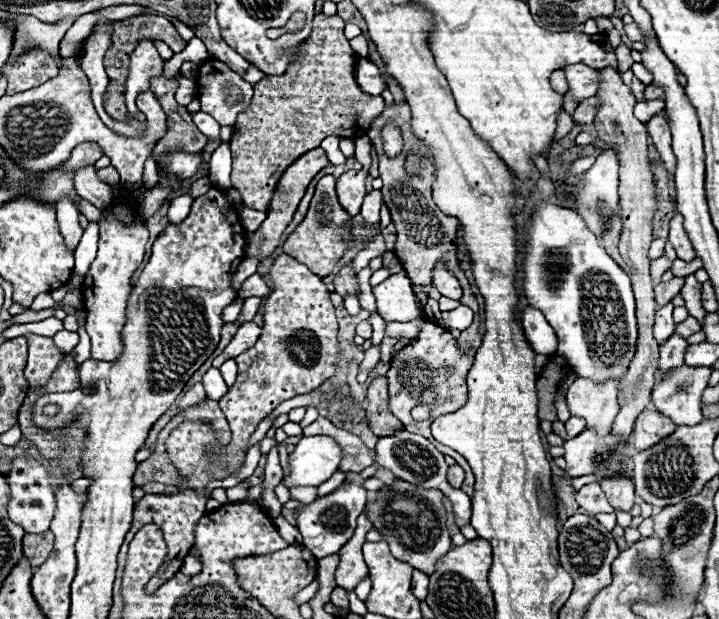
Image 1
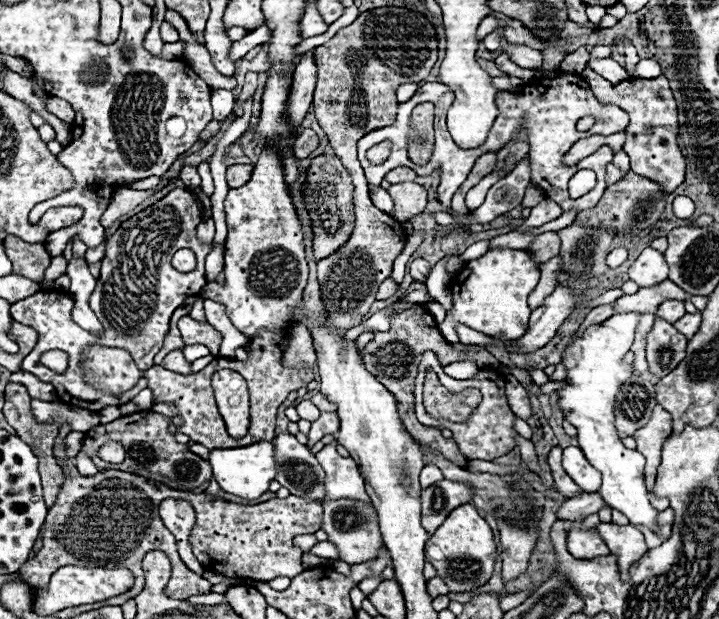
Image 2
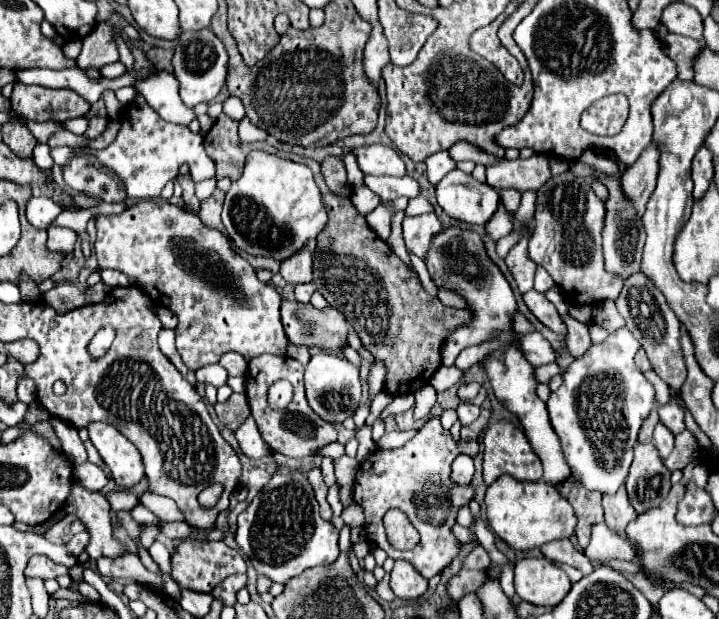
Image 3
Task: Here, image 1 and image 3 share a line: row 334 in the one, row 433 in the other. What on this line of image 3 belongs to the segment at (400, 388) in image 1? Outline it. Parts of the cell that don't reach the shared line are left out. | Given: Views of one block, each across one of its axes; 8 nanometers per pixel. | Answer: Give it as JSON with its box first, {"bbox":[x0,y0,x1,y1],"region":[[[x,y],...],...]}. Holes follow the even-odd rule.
{"bbox":[354,416,480,578],"region":[[[440,416],[430,418],[418,434],[402,448],[396,450],[376,450],[366,462],[360,464],[354,484],[354,502],[364,508],[364,536],[368,542],[374,542],[394,560],[412,562],[414,568],[424,576],[432,578],[440,574],[460,552],[460,542],[452,534],[450,526],[456,524],[456,514],[462,506],[470,504],[476,496],[476,488],[472,484],[460,486],[450,480],[450,466],[456,456],[468,454],[476,458],[480,446],[478,440],[454,440],[450,430],[444,430],[440,424]],[[388,508],[402,510],[412,526],[420,534],[420,542],[412,550],[394,550],[382,526],[382,516]]]}

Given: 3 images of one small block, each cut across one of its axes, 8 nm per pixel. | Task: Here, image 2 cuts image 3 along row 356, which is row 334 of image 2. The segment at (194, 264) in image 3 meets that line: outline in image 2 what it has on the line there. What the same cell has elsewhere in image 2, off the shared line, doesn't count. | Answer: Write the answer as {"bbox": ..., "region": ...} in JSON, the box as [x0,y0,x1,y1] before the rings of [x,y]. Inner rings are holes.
{"bbox":[178,150,308,356],"region":[[[264,150],[258,162],[254,164],[252,178],[236,188],[230,190],[224,200],[226,224],[228,224],[228,238],[224,244],[224,284],[208,282],[200,292],[204,298],[212,298],[226,306],[226,314],[232,324],[248,338],[256,334],[260,328],[278,330],[290,318],[290,312],[302,300],[302,290],[308,280],[308,264],[304,258],[304,244],[302,244],[302,228],[292,206],[292,200],[286,192],[286,182],[282,176],[282,162],[280,156],[272,150]],[[184,316],[178,320],[178,330],[186,344],[204,344],[210,348],[210,352],[214,356],[218,356],[218,352],[220,352],[218,330],[214,330],[212,326],[202,326],[200,322],[192,320],[190,316]]]}

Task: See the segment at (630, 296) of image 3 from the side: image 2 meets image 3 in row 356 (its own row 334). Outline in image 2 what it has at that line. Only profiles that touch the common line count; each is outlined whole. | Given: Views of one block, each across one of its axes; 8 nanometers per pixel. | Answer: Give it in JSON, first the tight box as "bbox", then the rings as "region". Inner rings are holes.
{"bbox":[646,318,688,378],"region":[[[656,318],[654,328],[648,334],[646,362],[652,376],[662,378],[672,372],[686,358],[688,340],[672,324]]]}

